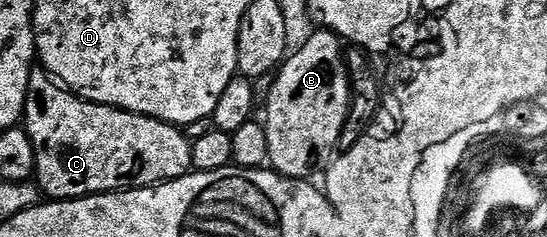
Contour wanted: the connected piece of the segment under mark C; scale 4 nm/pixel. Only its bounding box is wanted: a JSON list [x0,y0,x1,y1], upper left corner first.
[24,69,191,201]

